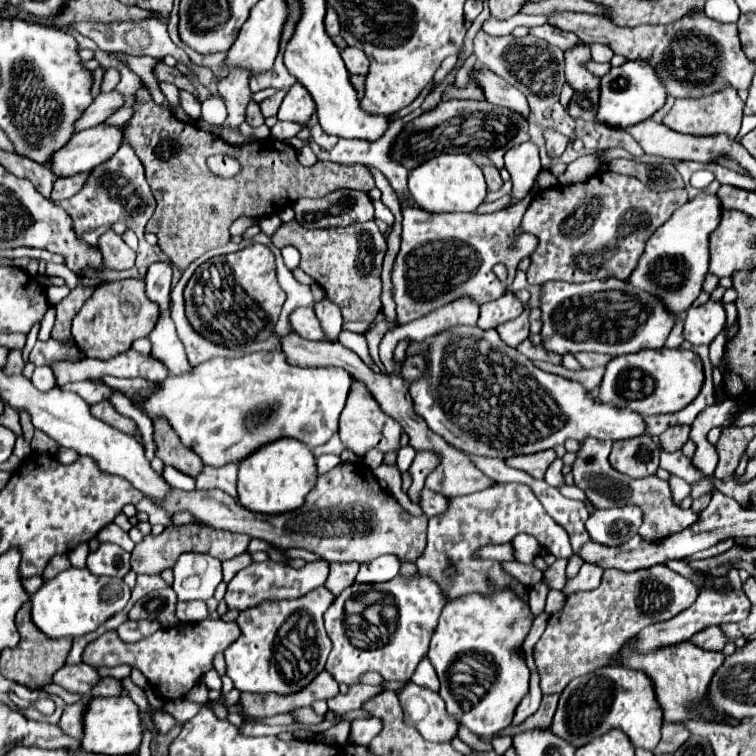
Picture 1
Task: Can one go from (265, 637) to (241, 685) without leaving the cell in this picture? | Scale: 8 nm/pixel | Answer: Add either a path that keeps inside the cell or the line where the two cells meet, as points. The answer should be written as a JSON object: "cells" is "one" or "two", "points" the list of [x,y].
{"cells":"one","points":[[262,664]]}

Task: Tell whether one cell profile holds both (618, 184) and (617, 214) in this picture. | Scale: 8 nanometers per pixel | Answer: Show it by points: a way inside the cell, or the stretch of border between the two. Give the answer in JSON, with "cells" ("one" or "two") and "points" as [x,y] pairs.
{"cells":"one","points":[[619,212]]}

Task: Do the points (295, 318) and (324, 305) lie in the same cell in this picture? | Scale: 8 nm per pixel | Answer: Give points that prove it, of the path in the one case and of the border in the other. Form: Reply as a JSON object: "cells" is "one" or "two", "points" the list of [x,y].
{"cells":"two","points":[[313,308],[316,317],[319,319],[319,324],[321,324],[323,332],[326,334],[327,340]]}

